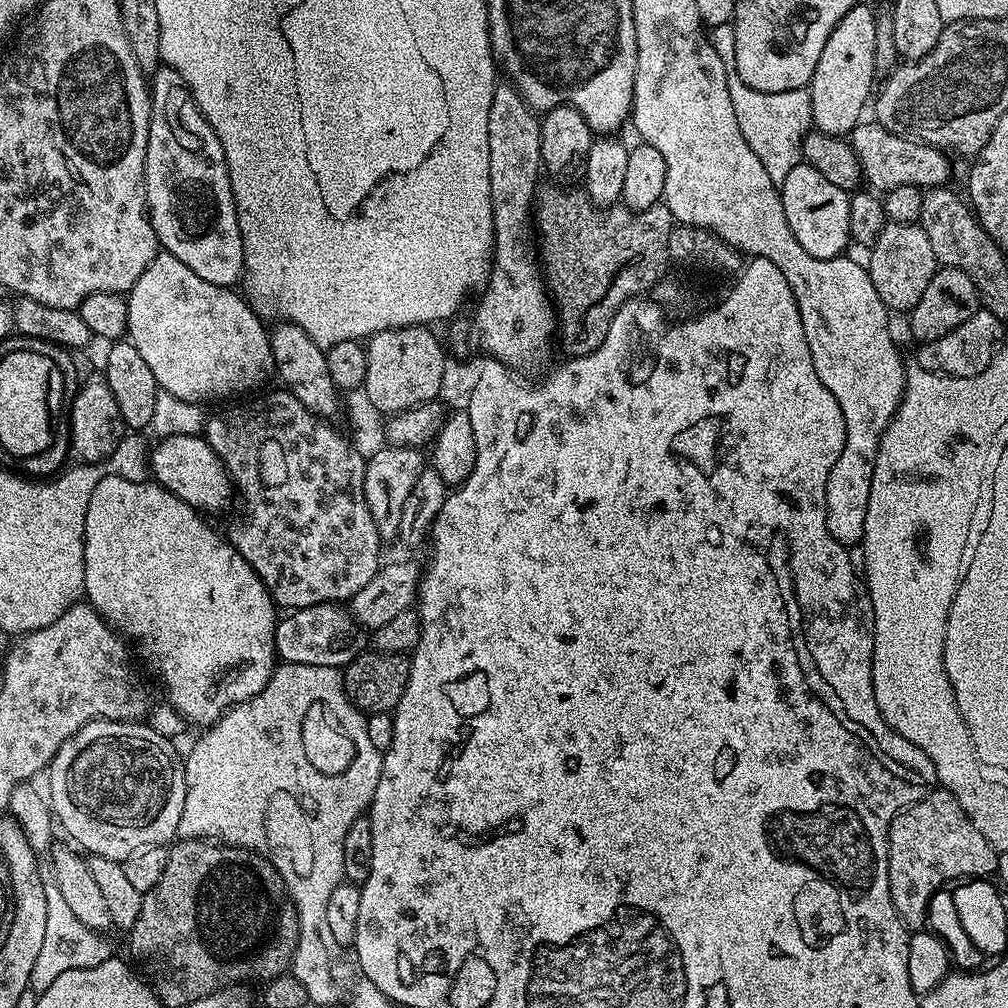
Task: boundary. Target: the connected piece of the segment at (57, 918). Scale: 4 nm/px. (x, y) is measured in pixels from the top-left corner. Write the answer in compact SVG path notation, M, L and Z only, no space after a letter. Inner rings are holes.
M45 875L44 885L46 886L46 939L42 941L42 950L38 953L38 960L34 962L32 970L31 991L39 994L58 978L58 974L66 974L66 970L78 970L98 966L109 955L108 948L103 944L101 933L93 932L70 910L70 906L62 898L62 890L58 890L58 882L55 876Z

